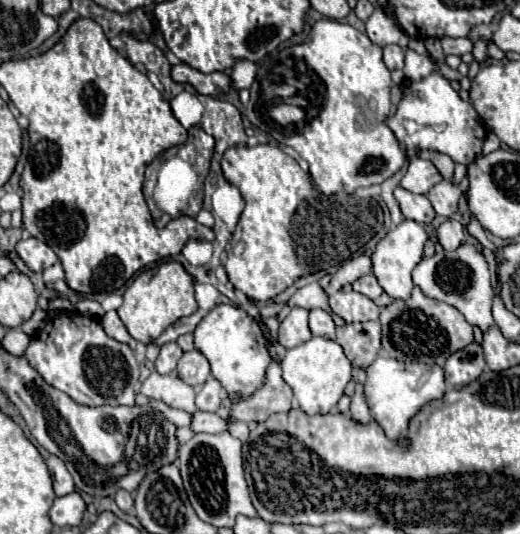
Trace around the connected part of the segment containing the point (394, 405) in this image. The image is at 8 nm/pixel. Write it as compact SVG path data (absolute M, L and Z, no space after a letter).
M380 355L368 369L366 369L366 383L364 383L364 397L370 407L374 421L384 429L386 437L396 441L402 447L408 447L408 423L410 419L430 401L440 399L446 393L444 369L426 365L426 363L402 363Z

